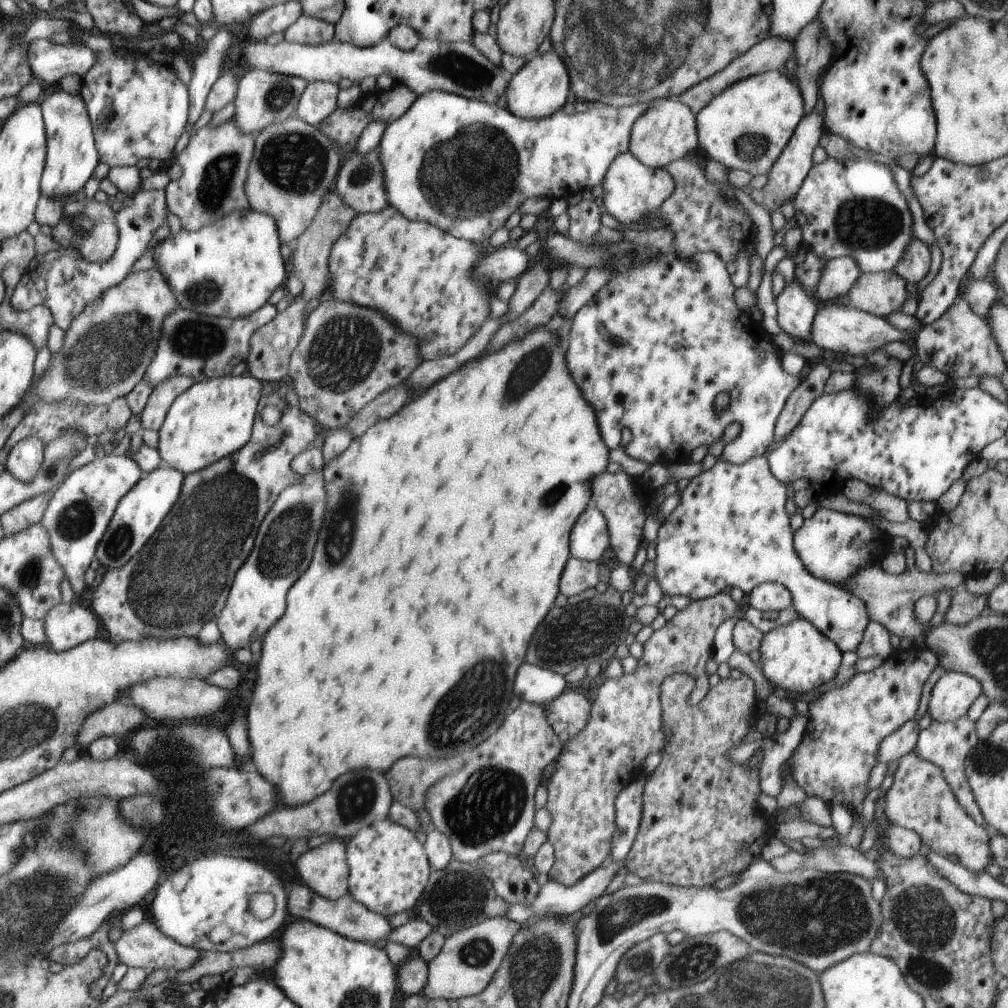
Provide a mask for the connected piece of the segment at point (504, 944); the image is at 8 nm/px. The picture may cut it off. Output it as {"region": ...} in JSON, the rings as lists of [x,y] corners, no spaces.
{"region":[[[494,916],[470,928],[451,933],[446,937],[440,953],[427,964],[428,982],[420,994],[434,1000],[468,998],[480,994],[480,991],[484,990],[494,978],[500,968],[500,962],[504,960],[512,944],[512,938],[516,936],[516,932],[522,928],[522,925],[508,920],[506,916]]]}

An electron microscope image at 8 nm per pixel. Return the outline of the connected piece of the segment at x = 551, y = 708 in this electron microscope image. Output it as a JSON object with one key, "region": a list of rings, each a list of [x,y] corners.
{"region":[[[568,690],[552,702],[543,705],[548,724],[554,728],[562,744],[574,738],[586,726],[590,718],[591,702],[591,695]]]}

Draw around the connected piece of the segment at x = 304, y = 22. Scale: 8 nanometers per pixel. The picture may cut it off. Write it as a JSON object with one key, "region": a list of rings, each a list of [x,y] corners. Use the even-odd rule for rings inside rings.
{"region":[[[302,15],[284,32],[285,41],[304,45],[326,44],[335,38],[335,25],[324,19]]]}

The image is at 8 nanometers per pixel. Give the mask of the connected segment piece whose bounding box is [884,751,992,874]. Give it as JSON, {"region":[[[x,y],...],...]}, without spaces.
{"region":[[[912,751],[898,760],[898,769],[893,775],[894,782],[887,790],[884,800],[884,814],[888,822],[918,832],[924,846],[928,846],[932,852],[956,860],[966,870],[974,874],[985,872],[986,866],[992,863],[992,832],[980,826],[963,806],[960,806],[942,776],[942,770],[933,762],[922,760]]]}

